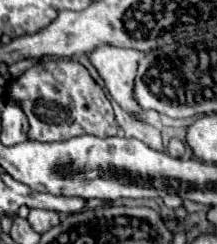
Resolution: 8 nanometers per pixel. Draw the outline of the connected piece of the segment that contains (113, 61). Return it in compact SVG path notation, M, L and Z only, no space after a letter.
M99 46L95 52L89 54L89 60L105 80L107 90L111 92L115 102L131 116L145 120L145 110L137 104L133 96L139 58L141 58L139 50L113 46Z

